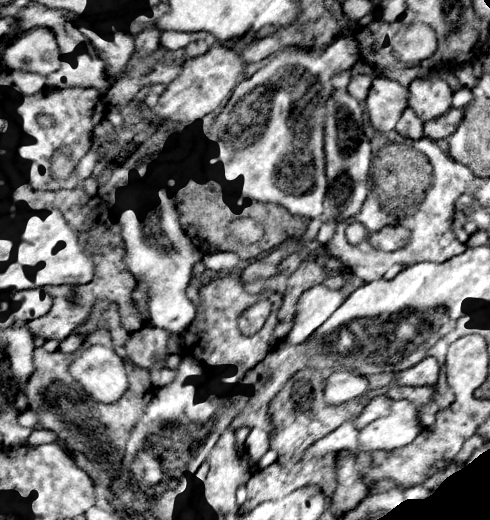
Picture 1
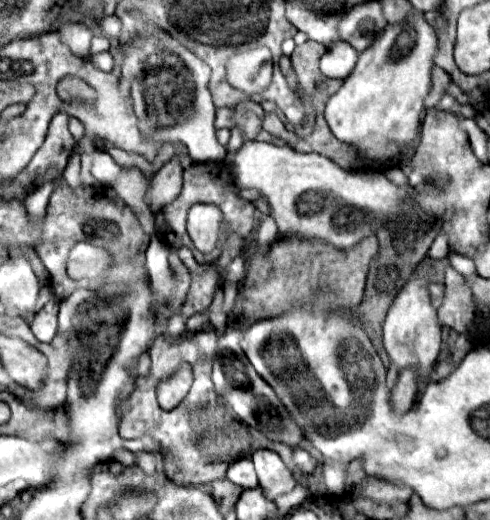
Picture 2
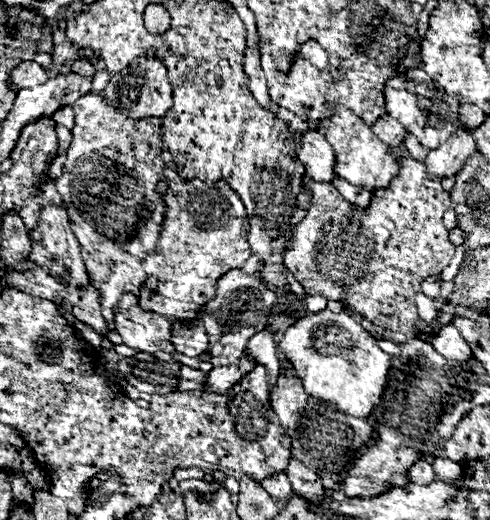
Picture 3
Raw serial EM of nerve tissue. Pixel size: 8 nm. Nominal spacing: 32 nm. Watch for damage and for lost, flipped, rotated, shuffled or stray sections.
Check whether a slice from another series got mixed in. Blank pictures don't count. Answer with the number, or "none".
3

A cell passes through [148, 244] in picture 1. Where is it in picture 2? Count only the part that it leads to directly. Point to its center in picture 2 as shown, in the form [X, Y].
[308, 196]

